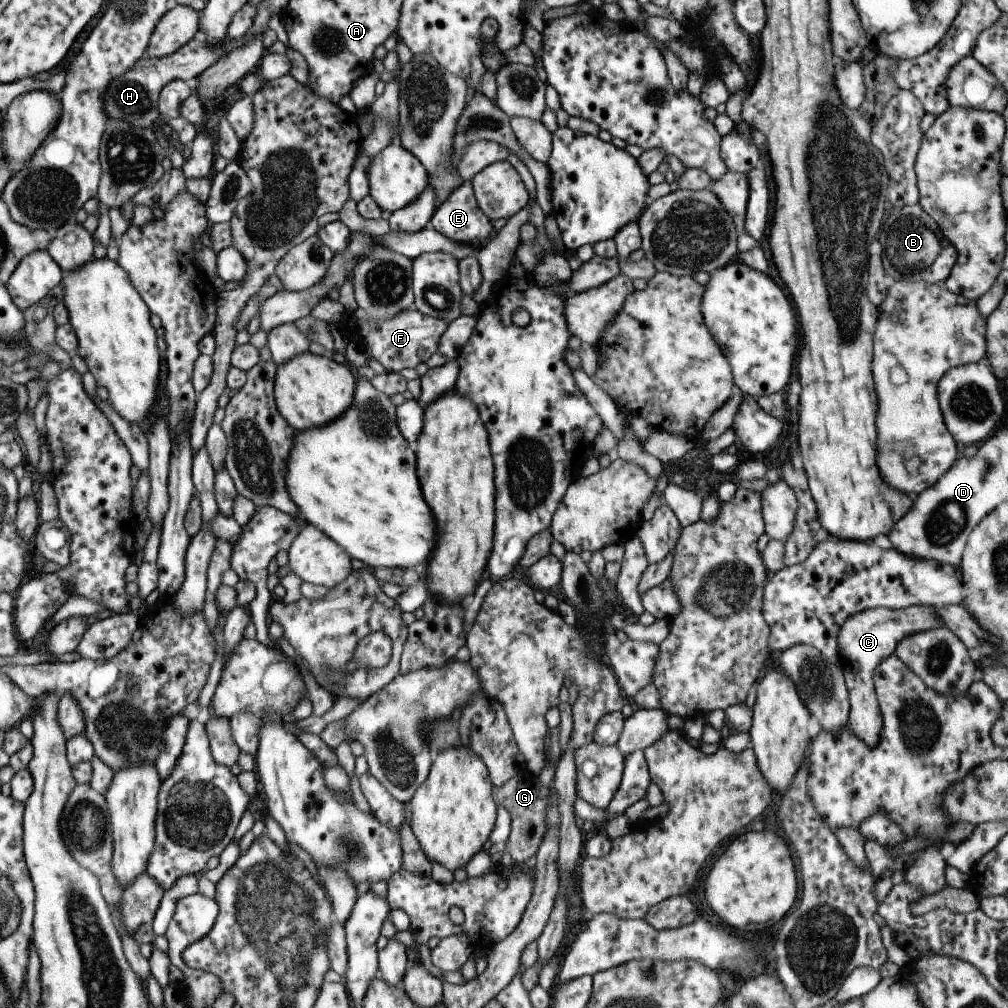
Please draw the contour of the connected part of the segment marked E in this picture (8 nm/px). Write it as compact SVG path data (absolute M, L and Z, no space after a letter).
M465 181L445 198L439 208L434 209L427 225L455 244L478 247L490 239L492 229L490 221L477 207L472 182Z

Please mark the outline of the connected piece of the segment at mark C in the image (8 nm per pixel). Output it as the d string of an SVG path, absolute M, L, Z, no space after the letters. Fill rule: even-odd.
M912 605L905 609L871 608L846 618L837 634L838 662L842 666L842 676L848 693L847 726L854 736L867 746L875 746L881 732L881 716L873 687L875 668L885 657L894 654L895 646L917 632L941 627L935 608Z

